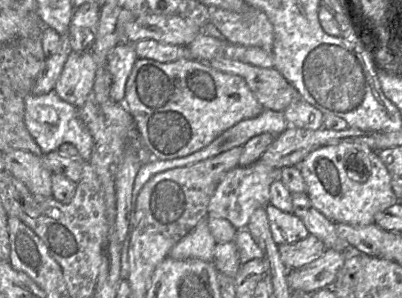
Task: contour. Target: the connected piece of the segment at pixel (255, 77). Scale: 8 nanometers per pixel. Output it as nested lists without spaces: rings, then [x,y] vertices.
[[[232,59],[207,62],[214,69],[241,76],[264,109],[283,112],[302,96],[275,68],[262,68]]]

